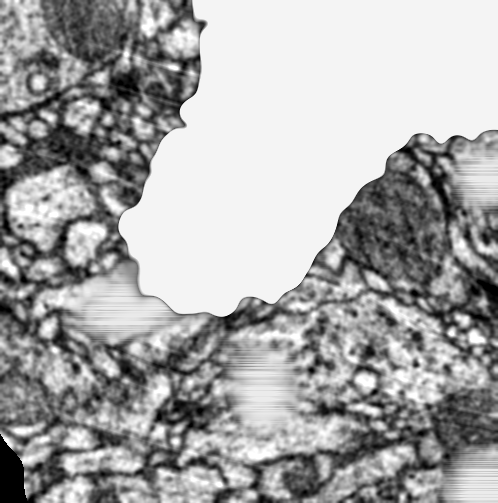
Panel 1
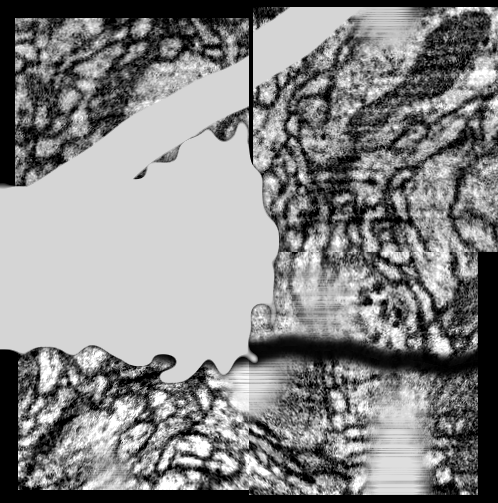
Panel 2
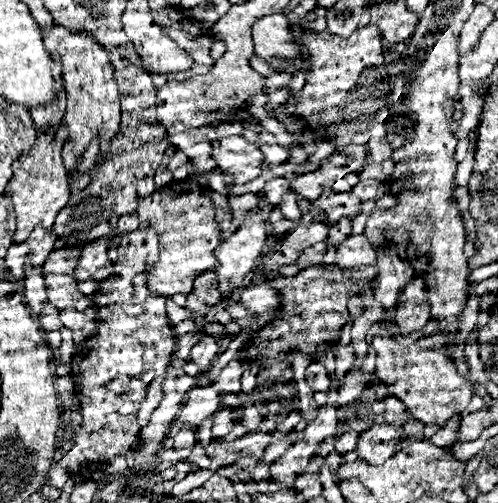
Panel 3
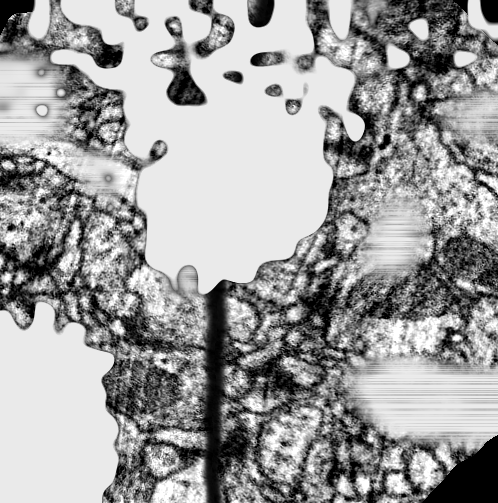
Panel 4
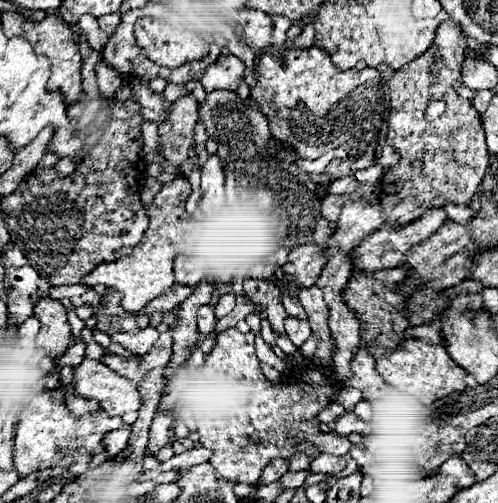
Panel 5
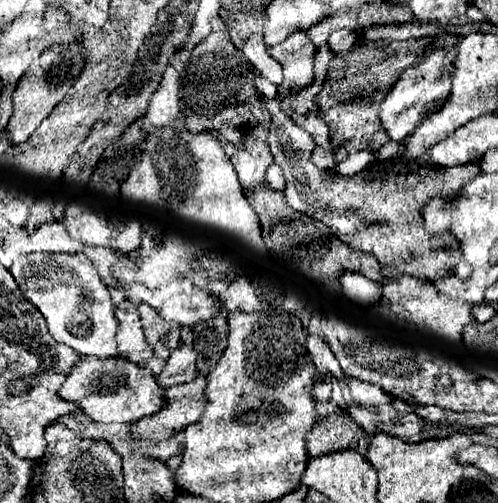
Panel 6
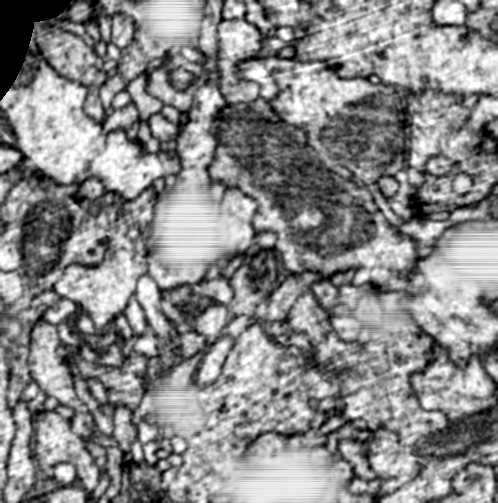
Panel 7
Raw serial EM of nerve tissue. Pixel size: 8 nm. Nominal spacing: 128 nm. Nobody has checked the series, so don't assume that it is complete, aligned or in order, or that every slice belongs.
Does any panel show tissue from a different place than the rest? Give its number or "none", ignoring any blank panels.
6

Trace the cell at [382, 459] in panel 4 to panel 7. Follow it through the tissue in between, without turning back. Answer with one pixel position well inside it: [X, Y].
[384, 29]

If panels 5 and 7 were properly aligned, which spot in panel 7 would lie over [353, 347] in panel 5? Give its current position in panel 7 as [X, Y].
[396, 359]

